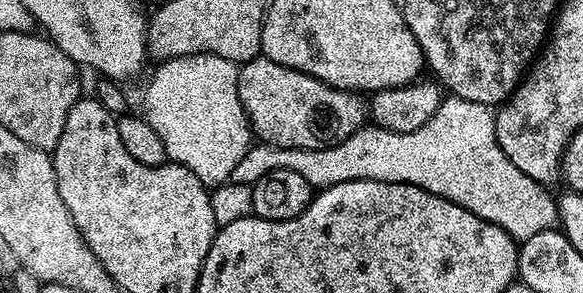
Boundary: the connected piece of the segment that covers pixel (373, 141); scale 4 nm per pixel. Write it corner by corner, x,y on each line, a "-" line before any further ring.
452,95
442,100
439,111
419,127
419,131
396,133
376,127
362,127
343,143
326,149
306,149
304,153
281,153
287,171
303,175
318,190
348,181
407,183
431,191
507,231
522,243
539,231
558,224
557,202
546,186
531,175
523,175
499,147
495,135
495,113
483,103
471,103

